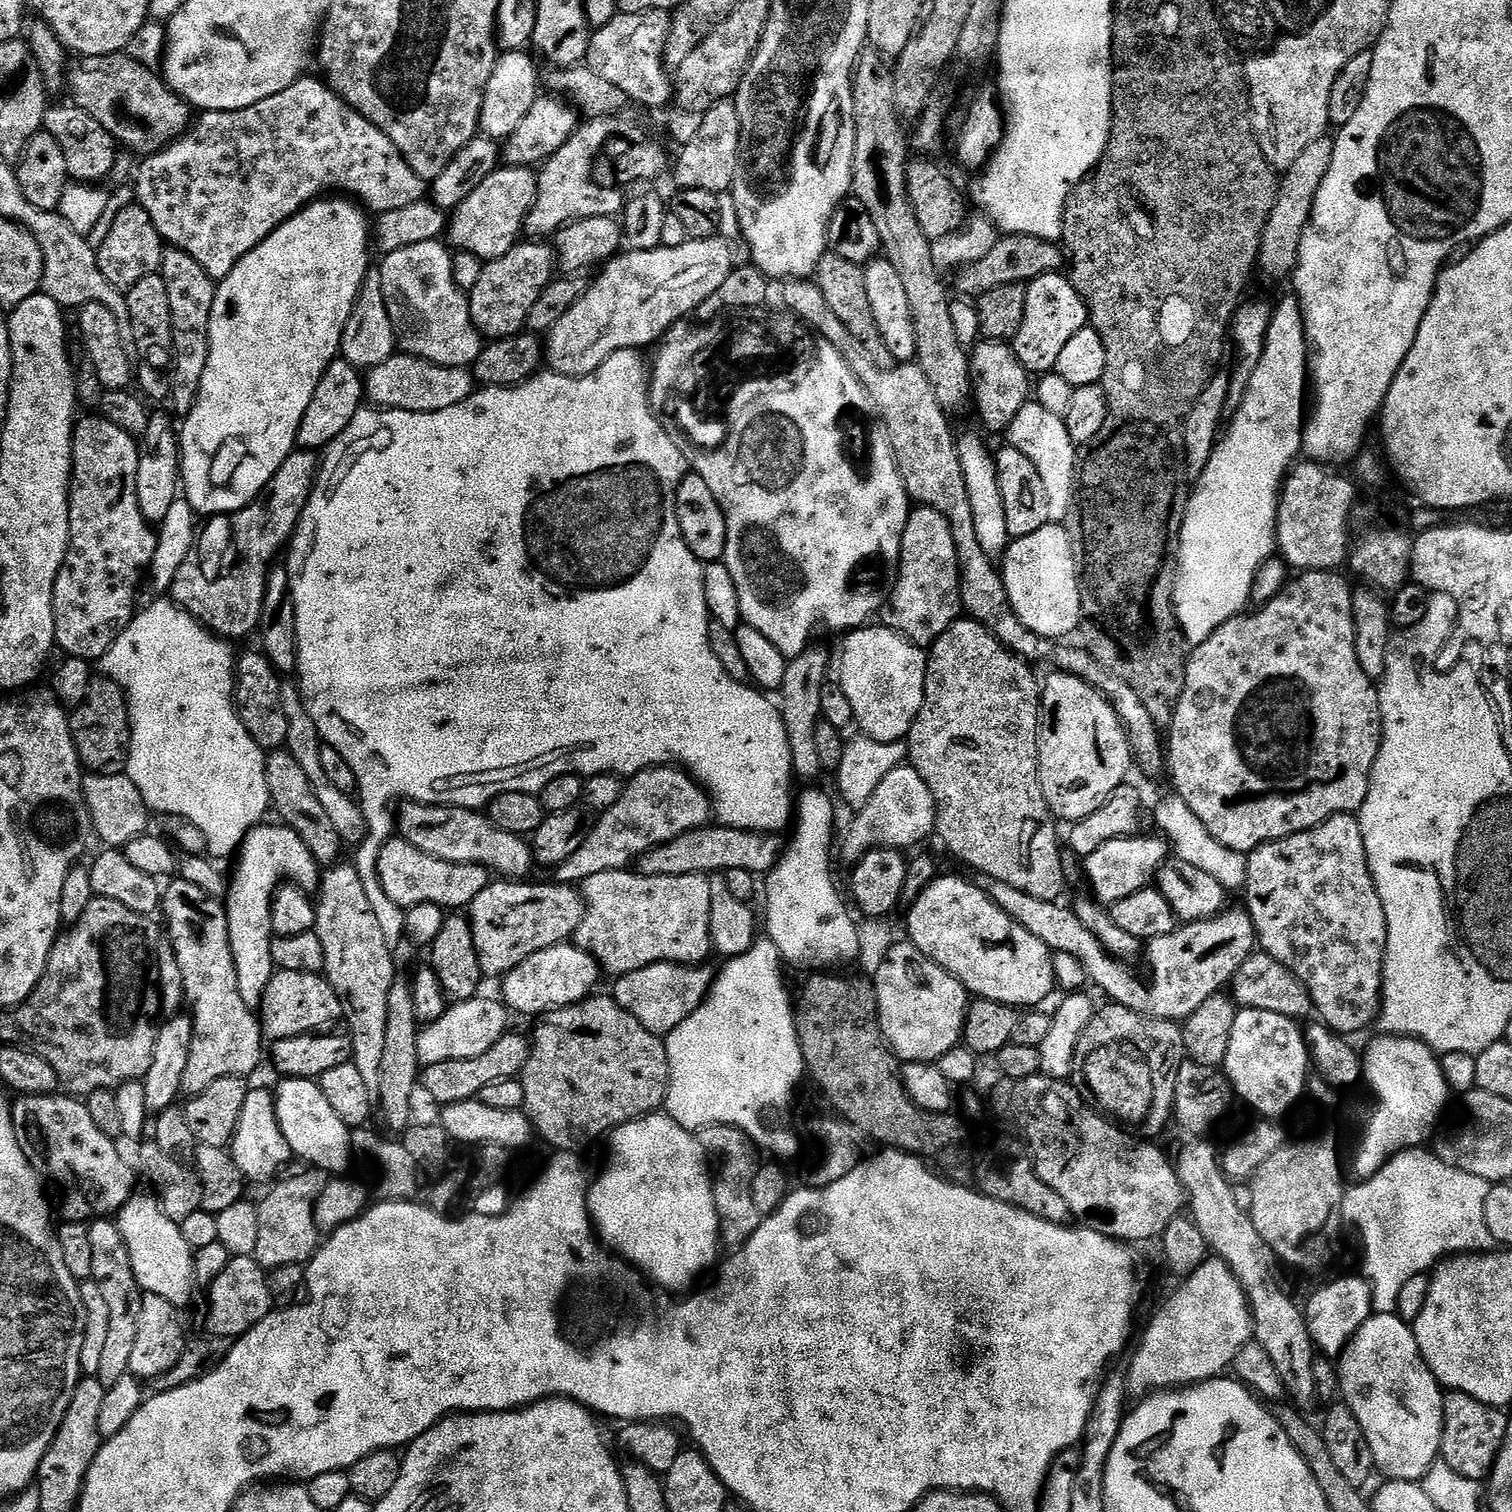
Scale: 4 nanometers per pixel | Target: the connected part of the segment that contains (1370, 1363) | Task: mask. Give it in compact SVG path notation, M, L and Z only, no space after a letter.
M1373 1314L1339 1354L1338 1373L1339 1395L1363 1433L1375 1471L1380 1471L1388 1480L1420 1482L1440 1455L1445 1393L1435 1374L1421 1360L1411 1327L1395 1314Z

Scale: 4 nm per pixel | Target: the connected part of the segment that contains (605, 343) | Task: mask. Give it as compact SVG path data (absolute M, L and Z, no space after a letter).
M722 238L711 240L688 239L677 248L663 246L645 252L625 251L608 261L599 273L600 277L590 287L578 302L562 314L562 318L546 333L546 364L558 376L588 376L610 354L620 348L635 348L644 350L647 344L655 345L663 341L664 335L673 326L695 313L697 306L704 301L732 273L734 261L728 244Z

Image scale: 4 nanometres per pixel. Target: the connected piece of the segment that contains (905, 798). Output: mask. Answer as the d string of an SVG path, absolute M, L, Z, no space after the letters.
M911 766L895 768L878 784L867 804L855 813L844 840L845 858L859 862L874 848L909 850L935 833L936 810L936 798L922 774Z

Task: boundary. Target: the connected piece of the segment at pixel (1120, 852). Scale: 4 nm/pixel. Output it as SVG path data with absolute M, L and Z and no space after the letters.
M1144 835L1123 836L1106 842L1083 861L1088 884L1092 887L1091 895L1101 904L1117 904L1122 902L1122 898L1130 898L1130 894L1149 887L1155 881L1156 873L1169 859L1170 844L1167 839Z

